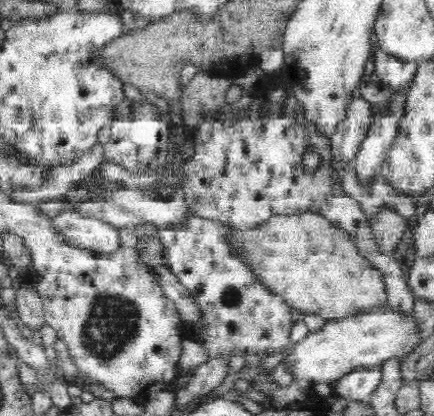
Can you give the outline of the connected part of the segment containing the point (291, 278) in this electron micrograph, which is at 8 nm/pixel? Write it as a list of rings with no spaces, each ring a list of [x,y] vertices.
[[[310,210],[296,214],[274,214],[252,228],[233,228],[224,224],[224,241],[230,243],[232,253],[242,261],[262,286],[274,295],[281,296],[284,302],[305,315],[316,314],[328,320],[345,318],[372,306],[387,302],[382,274],[358,250],[345,230],[338,228],[323,216]]]

